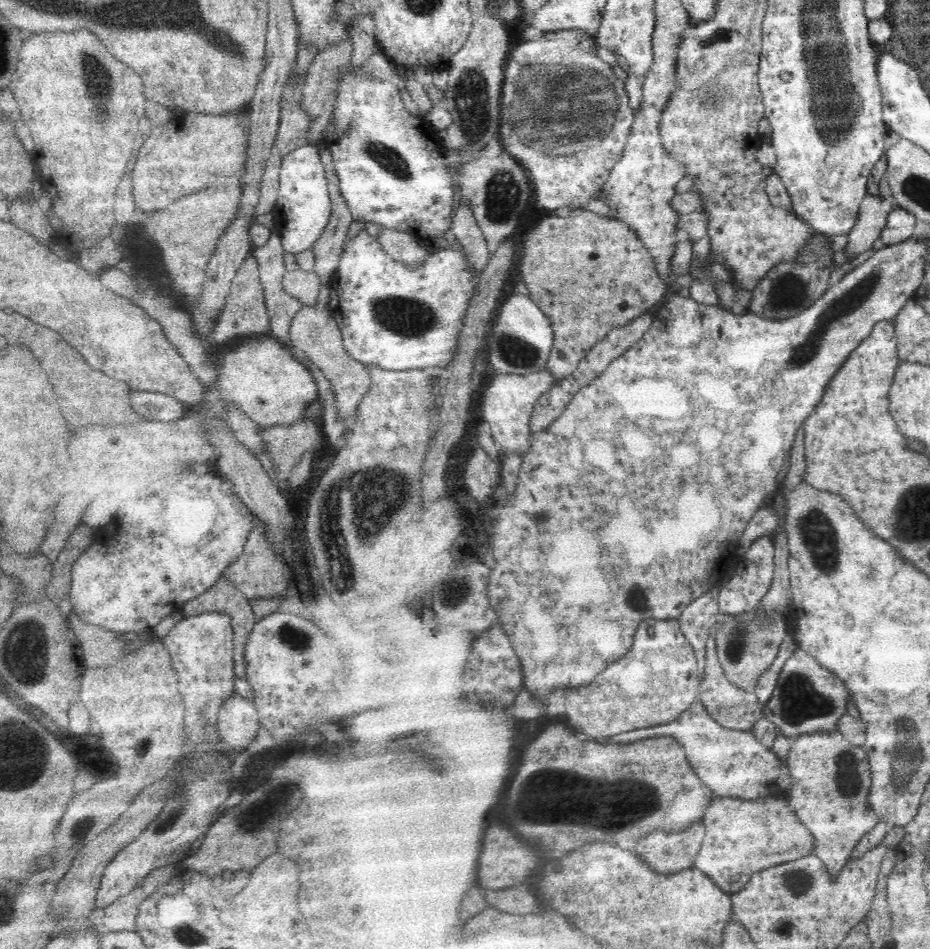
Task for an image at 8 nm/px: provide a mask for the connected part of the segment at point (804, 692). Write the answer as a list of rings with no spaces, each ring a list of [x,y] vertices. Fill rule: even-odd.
[[[797,647],[782,667],[772,698],[764,705],[764,716],[775,724],[778,732],[792,739],[803,734],[833,732],[838,720],[847,713],[850,696],[845,682],[840,682],[816,657]]]

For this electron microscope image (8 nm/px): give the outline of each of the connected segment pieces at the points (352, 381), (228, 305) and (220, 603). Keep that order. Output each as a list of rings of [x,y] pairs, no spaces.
[[[329,283],[321,285],[316,306],[304,305],[294,315],[289,328],[289,337],[294,347],[305,352],[310,362],[313,362],[314,366],[318,366],[332,384],[338,418],[350,420],[371,386],[371,376],[367,365],[358,362],[346,352],[340,327],[329,309],[329,294]]]
[[[254,255],[244,258],[242,266],[236,270],[236,276],[231,284],[230,294],[224,302],[216,318],[216,326],[212,330],[214,343],[225,343],[234,338],[239,340],[246,337],[259,337],[269,333],[270,319],[265,305],[264,287],[260,282],[261,272]]]
[[[227,574],[222,575],[216,584],[204,594],[185,602],[179,609],[185,617],[194,617],[201,613],[214,611],[226,613],[232,619],[235,674],[245,680],[247,676],[244,646],[254,628],[256,617],[250,601],[243,592],[232,585]]]

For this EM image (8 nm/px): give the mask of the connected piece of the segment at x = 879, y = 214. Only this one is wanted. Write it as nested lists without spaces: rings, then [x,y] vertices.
[[[884,176],[879,182],[877,193],[867,193],[862,199],[860,213],[853,229],[847,234],[847,258],[856,258],[872,250],[874,242],[880,238],[882,228],[886,226],[889,214],[897,208],[895,202],[888,179]]]

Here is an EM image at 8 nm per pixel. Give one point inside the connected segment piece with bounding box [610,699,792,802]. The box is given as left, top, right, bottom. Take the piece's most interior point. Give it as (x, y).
(732, 763)

